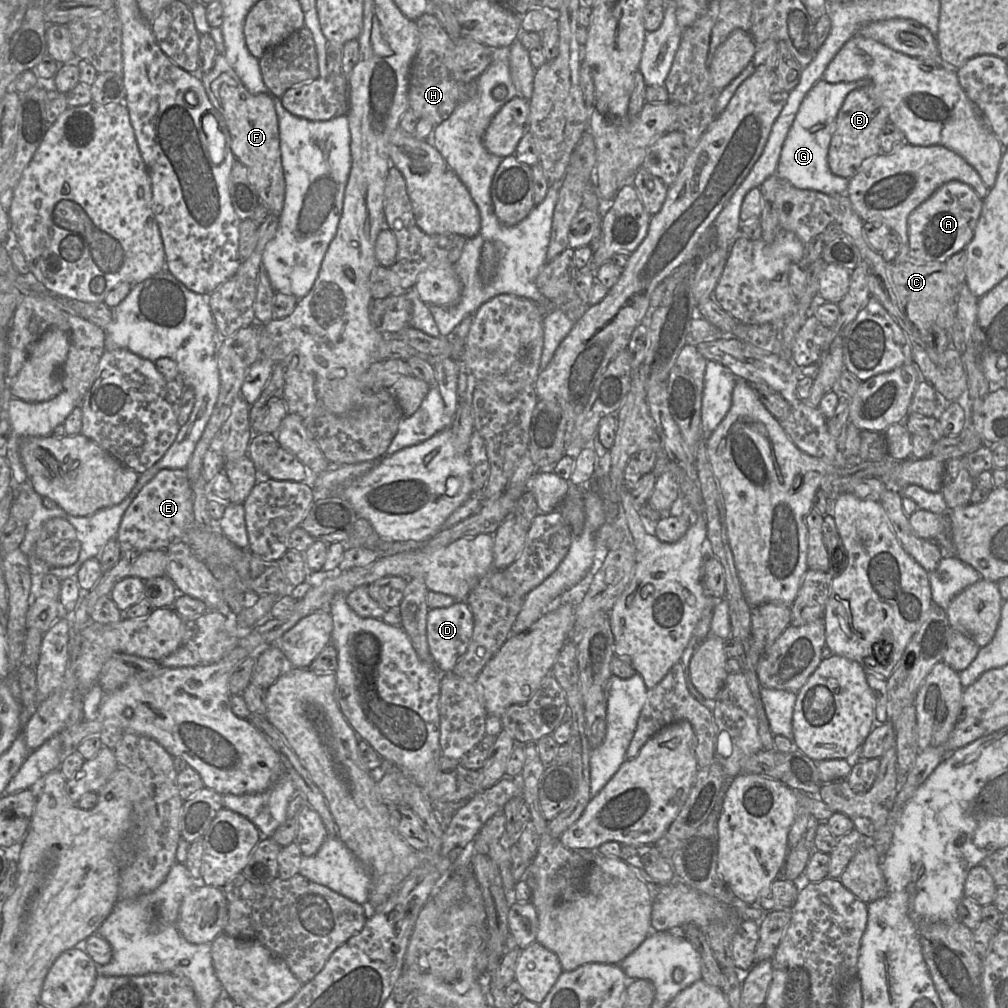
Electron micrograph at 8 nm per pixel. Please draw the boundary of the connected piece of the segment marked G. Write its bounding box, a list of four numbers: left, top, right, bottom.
[777,78,871,195]

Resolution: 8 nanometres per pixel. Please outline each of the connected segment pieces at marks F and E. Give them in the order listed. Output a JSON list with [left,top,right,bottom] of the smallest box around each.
[[198,54,286,216],[117,469,194,554]]

